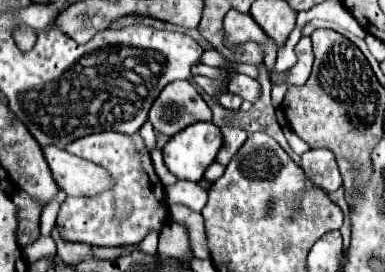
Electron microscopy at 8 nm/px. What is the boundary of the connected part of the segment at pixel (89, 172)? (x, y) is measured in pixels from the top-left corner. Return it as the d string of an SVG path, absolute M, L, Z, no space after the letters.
M54 145L42 151L56 185L66 195L98 195L112 187L112 179L102 167Z

